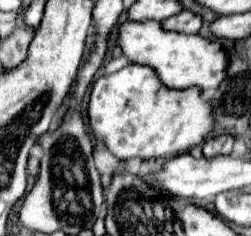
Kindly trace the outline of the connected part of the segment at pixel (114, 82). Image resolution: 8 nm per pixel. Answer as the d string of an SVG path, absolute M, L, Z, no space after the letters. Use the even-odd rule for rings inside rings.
M127 65L117 73L99 77L91 89L89 123L93 135L101 137L119 159L177 157L201 145L215 129L213 105L201 97L199 87L169 89L147 65Z

